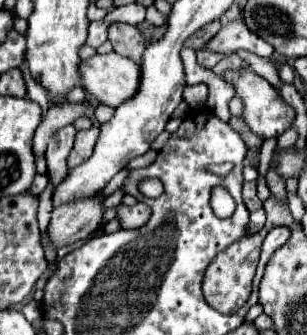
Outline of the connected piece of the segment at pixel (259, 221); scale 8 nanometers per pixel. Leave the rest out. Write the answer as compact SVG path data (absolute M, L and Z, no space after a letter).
M263 208L254 211L250 215L250 222L247 226L247 229L250 233L255 233L258 230L262 229L266 222L266 212Z

